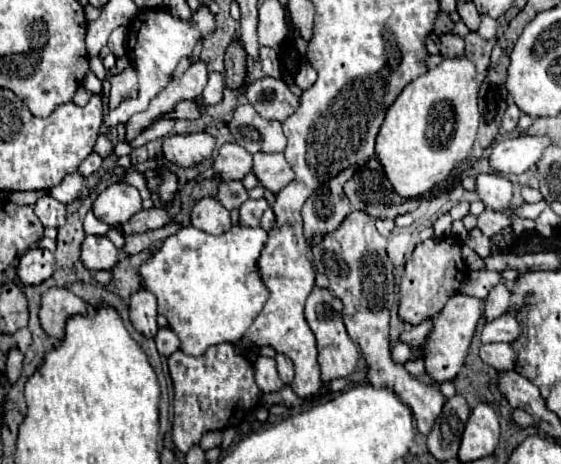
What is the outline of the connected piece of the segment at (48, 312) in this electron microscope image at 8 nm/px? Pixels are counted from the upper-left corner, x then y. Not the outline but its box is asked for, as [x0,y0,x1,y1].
[39,288,87,342]

